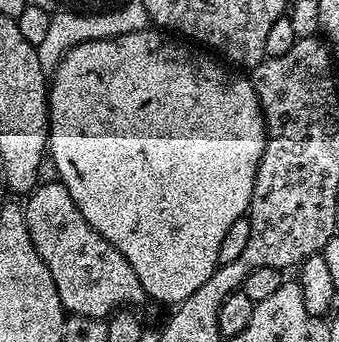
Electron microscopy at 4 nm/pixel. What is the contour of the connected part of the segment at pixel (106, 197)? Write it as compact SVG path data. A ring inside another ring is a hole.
M146 29L120 35L114 39L96 39L90 43L80 43L62 55L61 63L56 71L52 72L51 82L47 87L49 93L47 155L51 163L53 159L53 167L57 170L56 178L65 186L67 193L71 193L71 201L75 201L79 213L83 213L86 221L112 247L123 253L127 265L135 269L146 296L150 300L153 298L157 303L169 303L168 305L187 301L187 297L195 289L199 289L199 285L203 285L203 281L207 281L207 277L211 277L213 270L219 266L217 261L219 241L223 241L227 229L231 229L231 225L235 225L235 221L239 221L248 212L251 193L257 180L257 170L265 152L265 115L261 111L259 97L252 82L246 76L244 79L243 76L236 75L241 73L230 69L212 54L176 41L181 42L160 30Z

